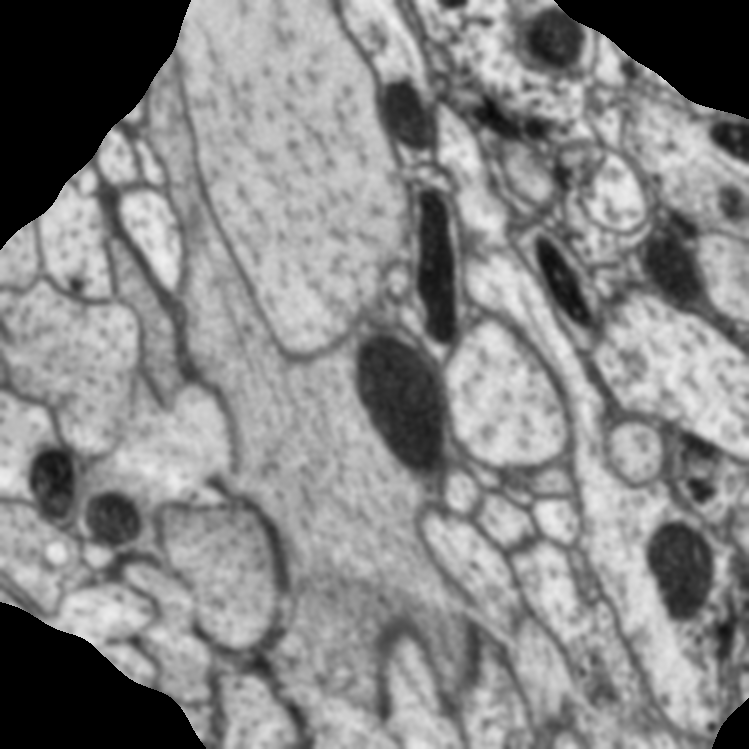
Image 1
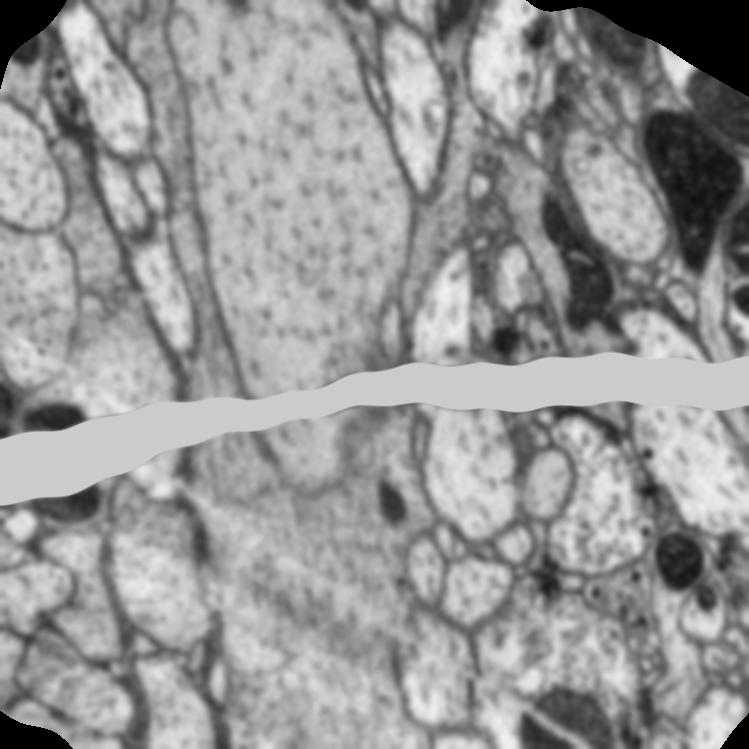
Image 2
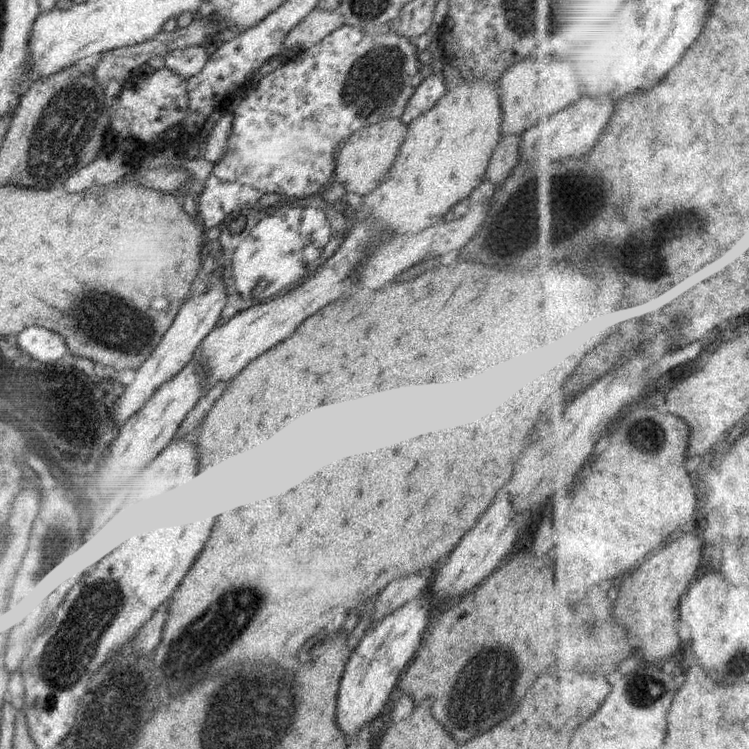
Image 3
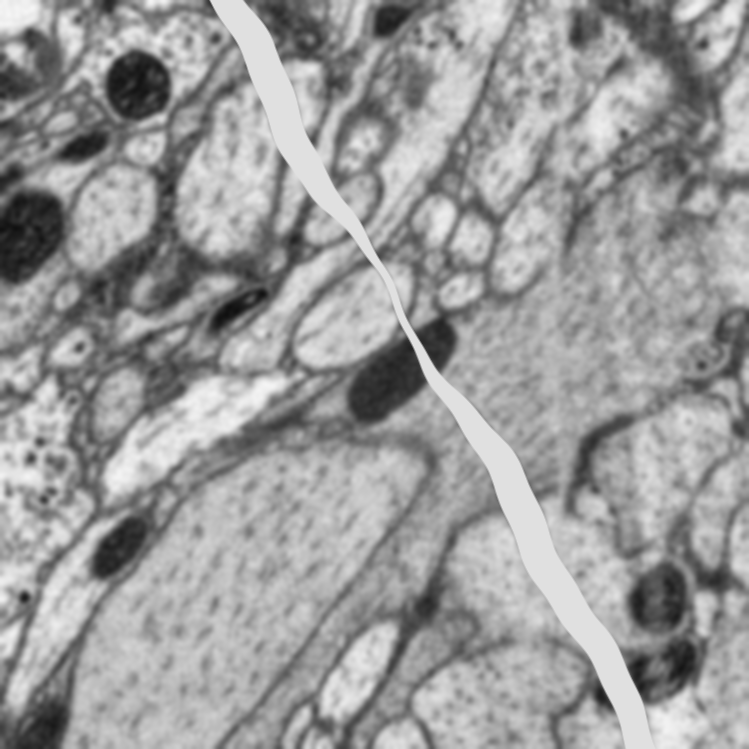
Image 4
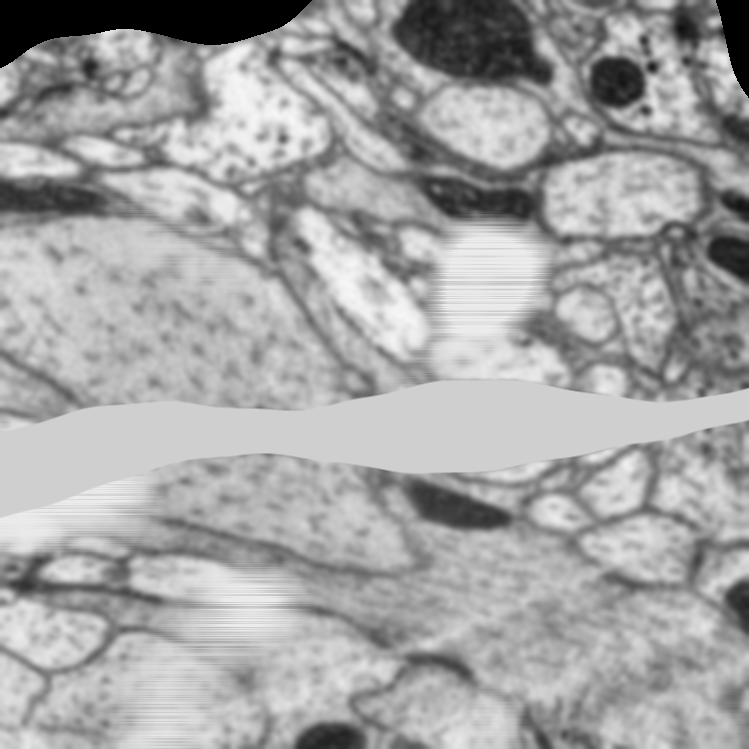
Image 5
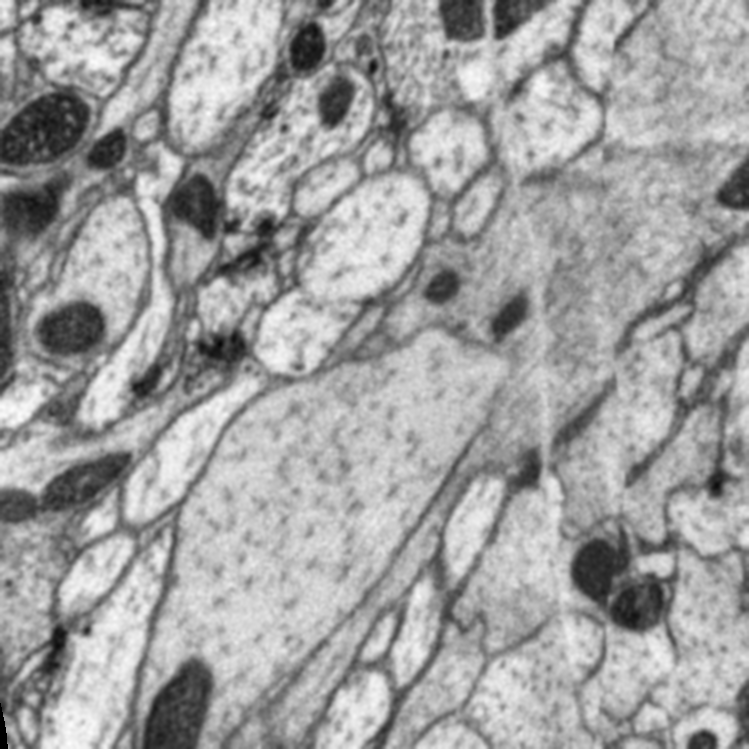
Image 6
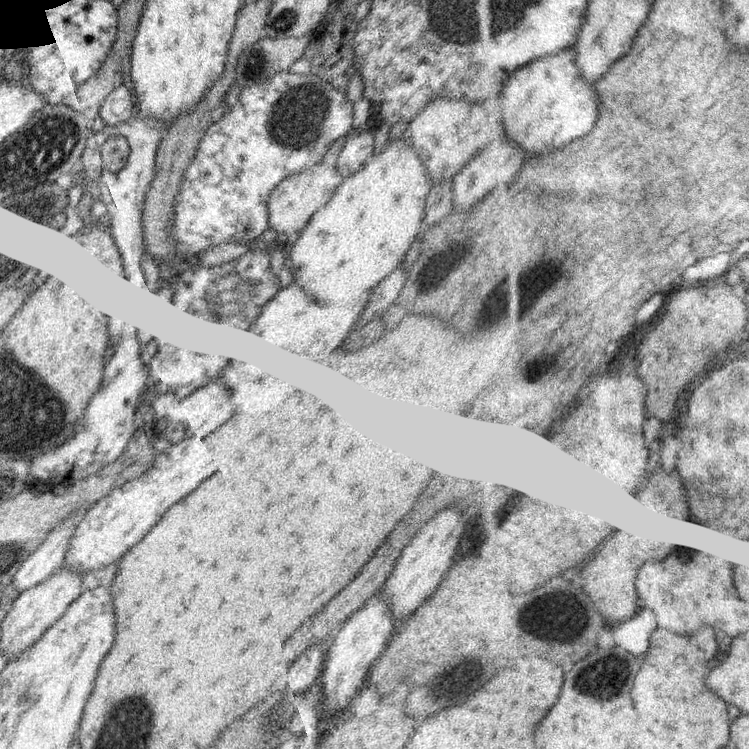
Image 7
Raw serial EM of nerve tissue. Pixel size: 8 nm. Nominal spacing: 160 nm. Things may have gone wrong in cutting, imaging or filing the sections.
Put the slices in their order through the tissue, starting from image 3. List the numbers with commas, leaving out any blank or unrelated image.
3, 7, 6, 2, 5, 4, 1

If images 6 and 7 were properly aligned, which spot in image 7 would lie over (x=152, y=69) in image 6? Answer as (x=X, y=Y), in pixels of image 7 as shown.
(x=119, y=60)

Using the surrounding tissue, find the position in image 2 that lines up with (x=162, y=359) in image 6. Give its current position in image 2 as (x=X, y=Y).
(x=514, y=200)

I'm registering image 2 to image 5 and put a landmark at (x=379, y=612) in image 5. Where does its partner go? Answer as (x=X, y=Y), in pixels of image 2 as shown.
(x=214, y=449)

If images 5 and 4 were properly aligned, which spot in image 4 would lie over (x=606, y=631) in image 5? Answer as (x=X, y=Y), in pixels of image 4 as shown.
(x=622, y=265)

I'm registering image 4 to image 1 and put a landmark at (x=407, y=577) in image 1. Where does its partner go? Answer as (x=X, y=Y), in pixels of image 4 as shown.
(x=558, y=311)

